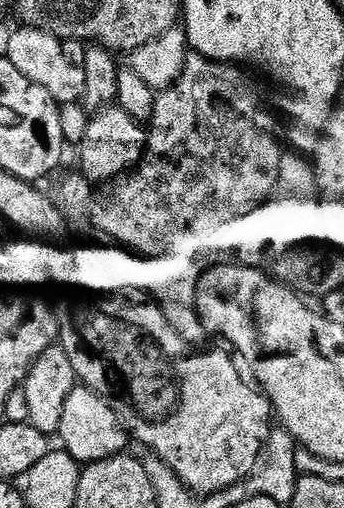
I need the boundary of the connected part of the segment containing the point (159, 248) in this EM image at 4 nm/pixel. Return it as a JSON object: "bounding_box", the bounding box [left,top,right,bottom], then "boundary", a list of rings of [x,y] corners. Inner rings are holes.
{"bounding_box":[60,54,284,258],"boundary":[[[190,54],[186,57],[186,65],[180,74],[180,78],[171,88],[163,88],[155,95],[154,114],[148,121],[146,134],[146,153],[142,155],[142,162],[133,169],[132,174],[127,174],[113,185],[111,192],[94,192],[95,185],[82,175],[81,171],[74,173],[62,184],[62,200],[60,204],[67,213],[74,216],[83,216],[90,220],[90,224],[98,232],[103,232],[115,245],[127,250],[133,250],[140,256],[193,256],[195,258],[203,255],[202,251],[225,233],[228,222],[236,222],[244,214],[256,210],[274,193],[280,178],[280,162],[284,155],[282,140],[278,137],[278,124],[274,121],[272,113],[266,109],[262,96],[258,93],[256,85],[250,81],[251,73],[245,67],[231,64],[225,60],[209,60],[207,56]]]}

